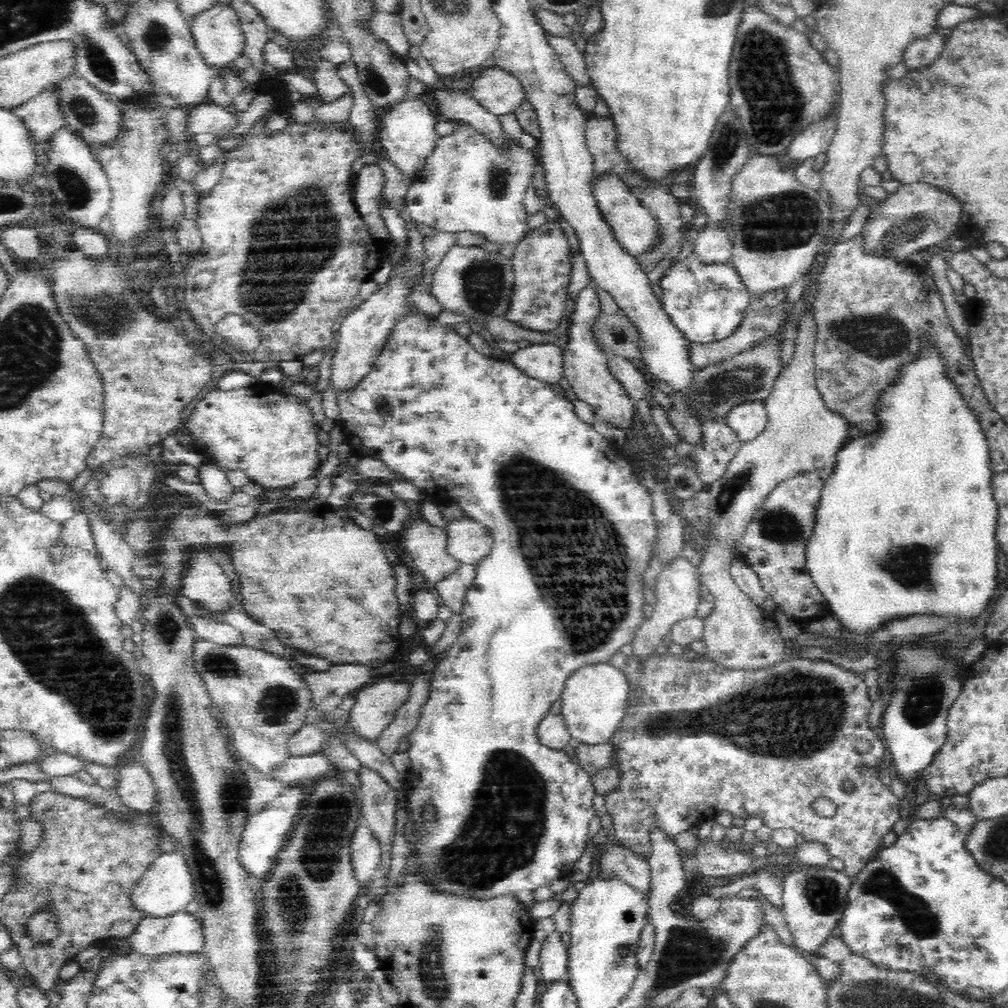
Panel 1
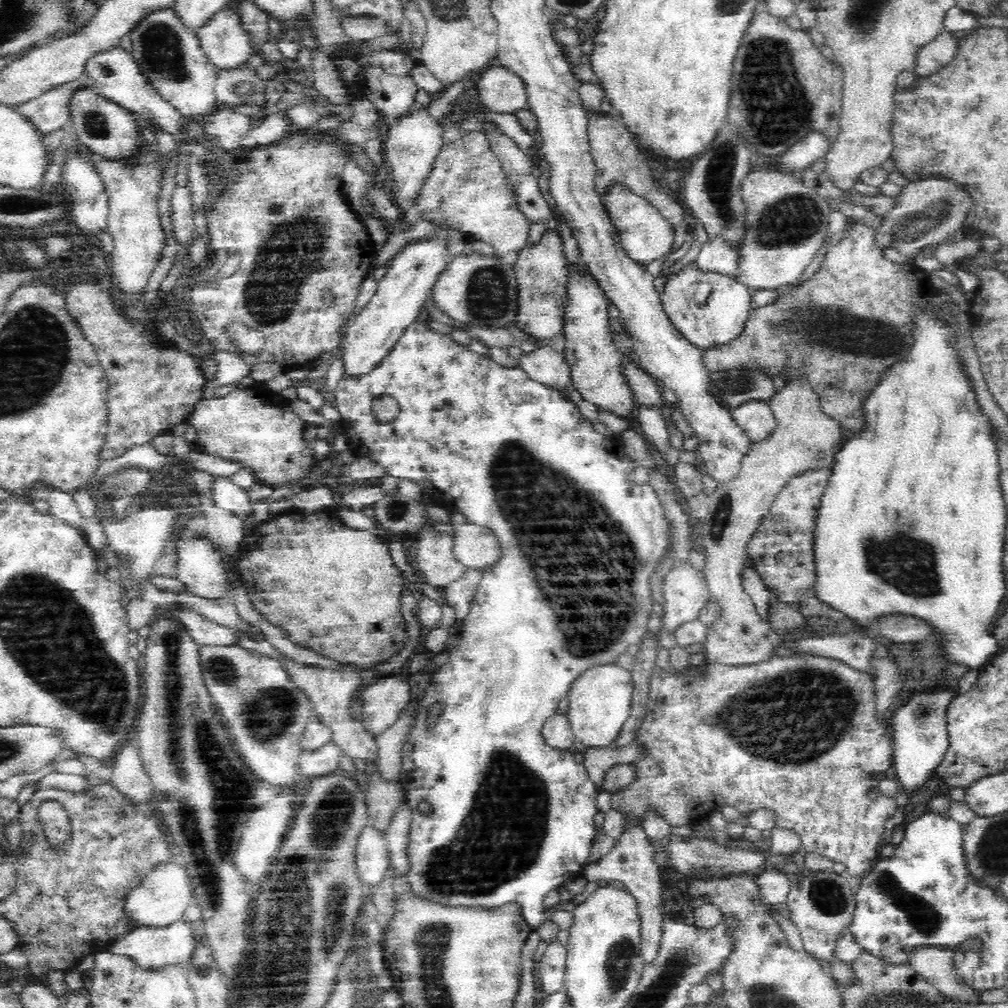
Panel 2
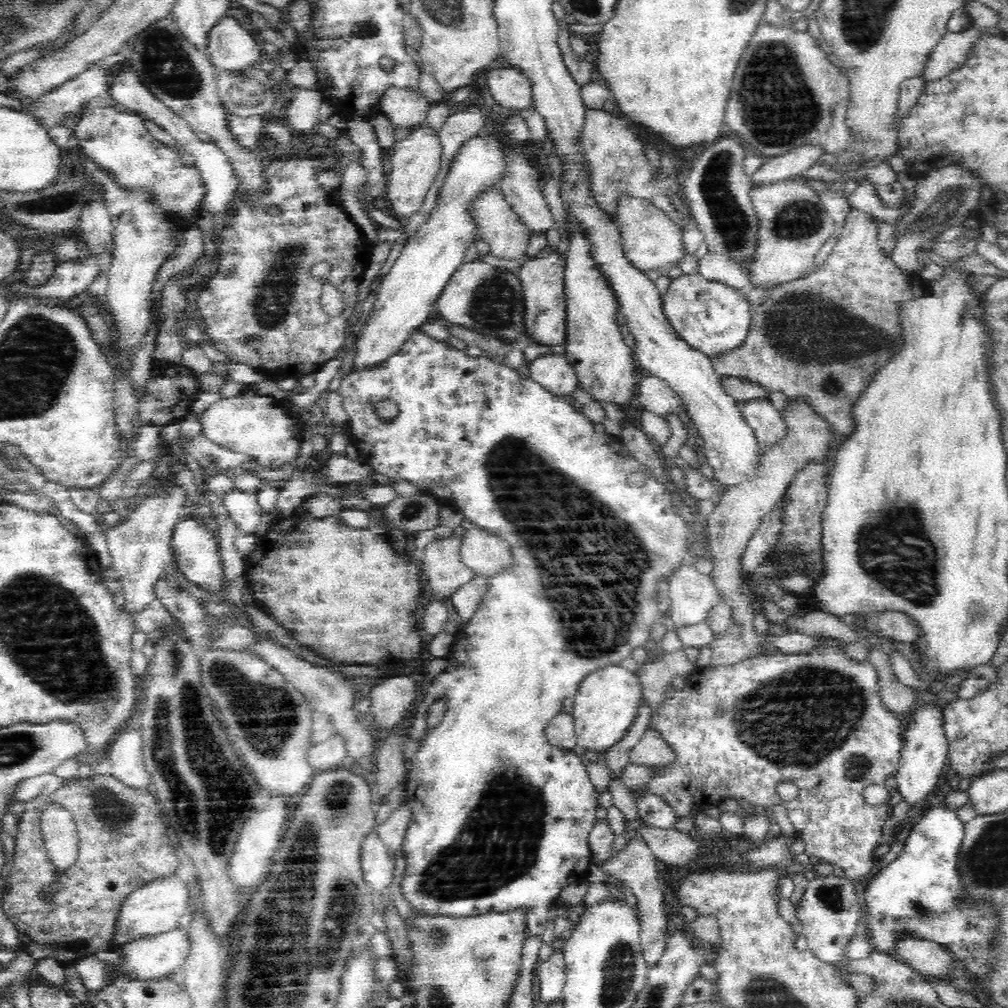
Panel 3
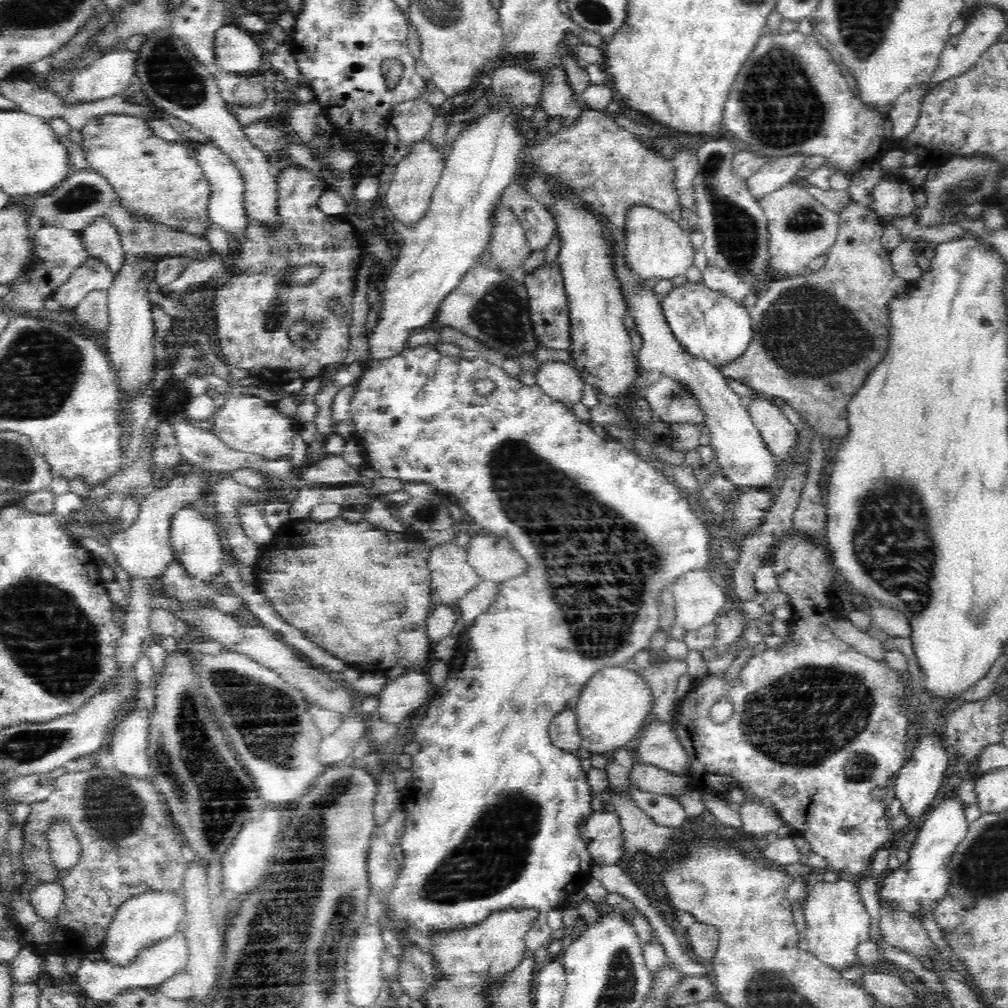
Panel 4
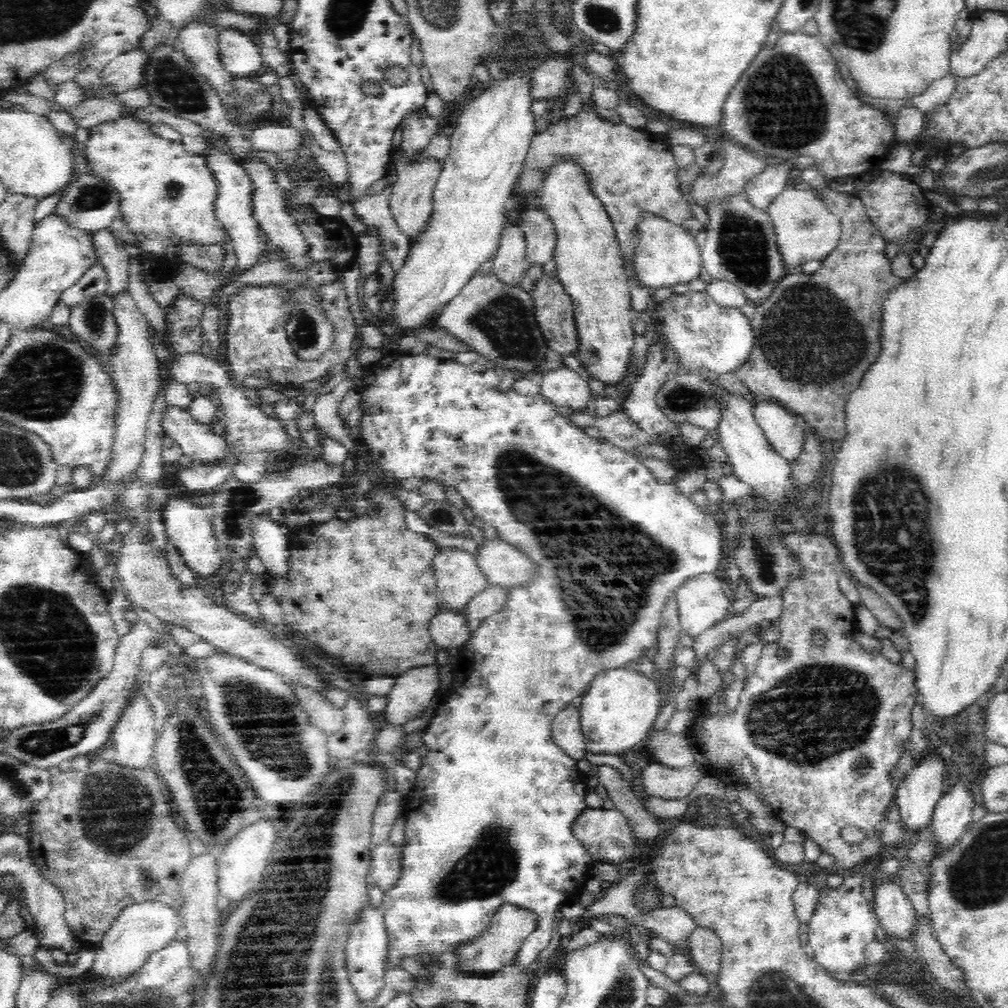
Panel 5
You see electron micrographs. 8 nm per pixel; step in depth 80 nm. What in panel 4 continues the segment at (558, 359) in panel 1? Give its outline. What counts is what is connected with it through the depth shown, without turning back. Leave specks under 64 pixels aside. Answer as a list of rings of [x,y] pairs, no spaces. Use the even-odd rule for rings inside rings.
[[[547,361],[535,376],[537,385],[558,402],[580,404],[584,396],[584,379],[571,363]]]

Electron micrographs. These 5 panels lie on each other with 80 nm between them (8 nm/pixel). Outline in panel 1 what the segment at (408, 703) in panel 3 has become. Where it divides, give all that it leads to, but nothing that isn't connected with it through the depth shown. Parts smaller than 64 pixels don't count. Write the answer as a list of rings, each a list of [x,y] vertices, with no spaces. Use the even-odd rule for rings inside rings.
[[[392,680],[365,686],[354,695],[356,704],[347,724],[356,734],[375,741],[392,722],[395,712],[406,702],[410,690],[410,684]]]

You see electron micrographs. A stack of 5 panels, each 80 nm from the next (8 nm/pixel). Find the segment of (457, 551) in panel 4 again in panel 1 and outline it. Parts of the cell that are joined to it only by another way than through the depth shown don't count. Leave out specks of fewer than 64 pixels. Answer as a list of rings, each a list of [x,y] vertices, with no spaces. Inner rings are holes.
[[[424,518],[415,519],[401,532],[401,555],[412,556],[414,572],[425,585],[434,588],[452,576],[460,565],[448,553],[447,529],[431,526]]]

